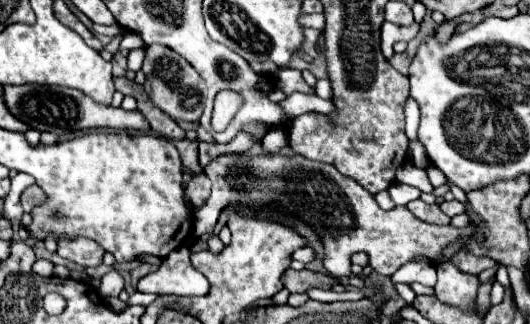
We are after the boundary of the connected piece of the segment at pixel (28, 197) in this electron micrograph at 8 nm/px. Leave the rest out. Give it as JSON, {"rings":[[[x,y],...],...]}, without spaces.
{"rings":[[[35,184],[29,186],[29,188],[25,188],[23,194],[21,194],[21,206],[23,206],[25,212],[31,212],[33,206],[43,204],[43,202],[45,202],[45,194],[43,194],[41,188],[35,186]]]}

